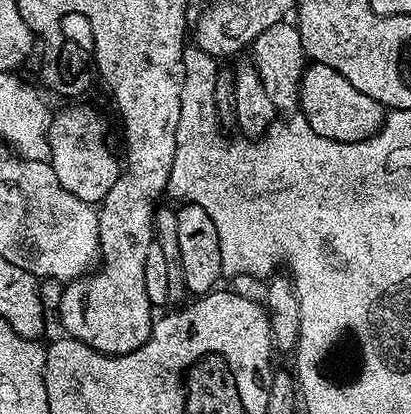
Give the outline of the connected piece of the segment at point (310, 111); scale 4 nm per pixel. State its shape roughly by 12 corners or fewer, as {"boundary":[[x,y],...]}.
{"boundary":[[334,67],[303,72],[298,109],[317,137],[362,143],[386,120]]}

